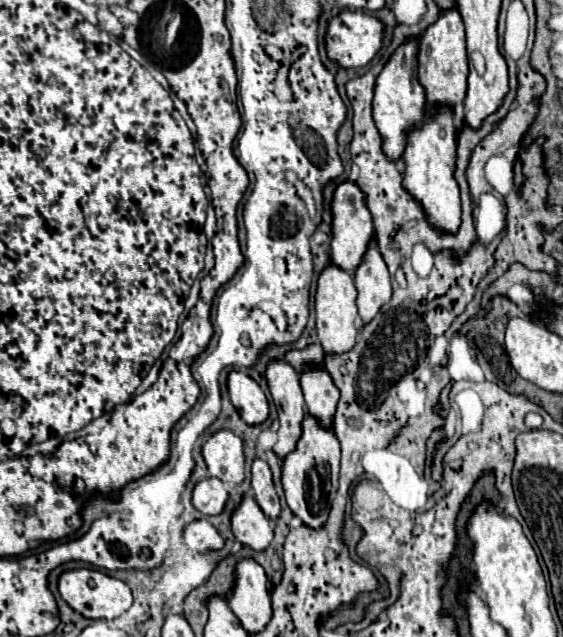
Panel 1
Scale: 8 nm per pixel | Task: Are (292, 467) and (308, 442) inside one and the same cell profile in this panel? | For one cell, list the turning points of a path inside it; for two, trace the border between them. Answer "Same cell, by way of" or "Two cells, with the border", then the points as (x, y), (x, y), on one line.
Same cell, by way of (307, 457)

